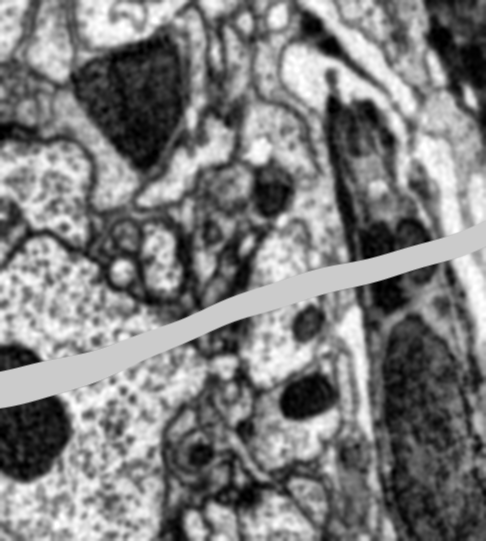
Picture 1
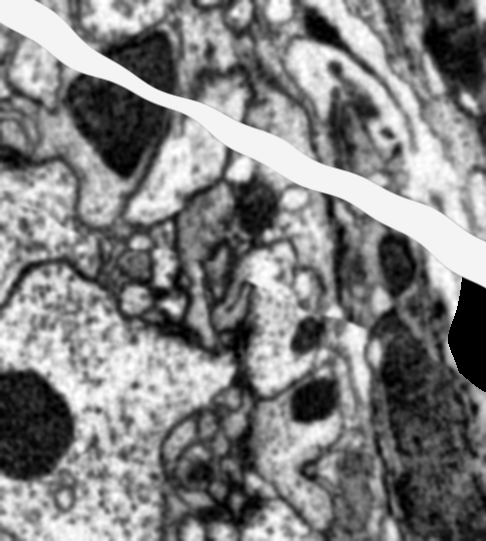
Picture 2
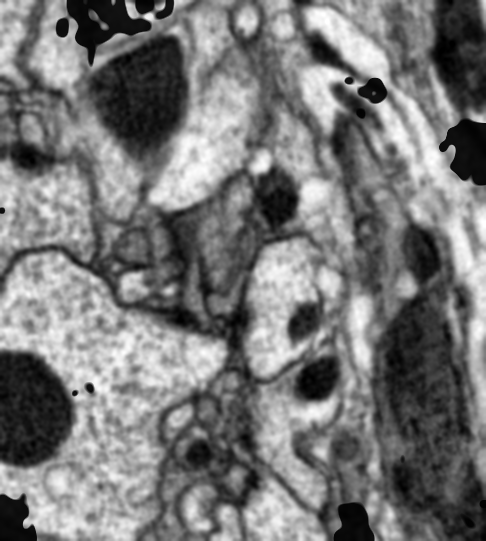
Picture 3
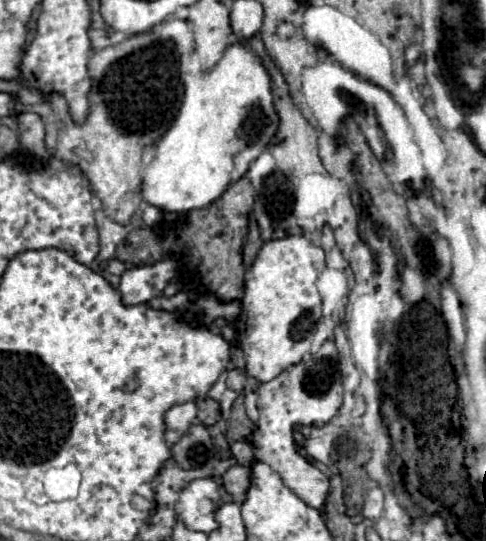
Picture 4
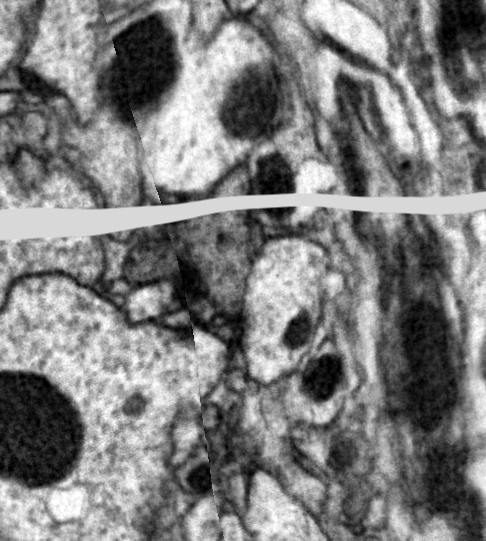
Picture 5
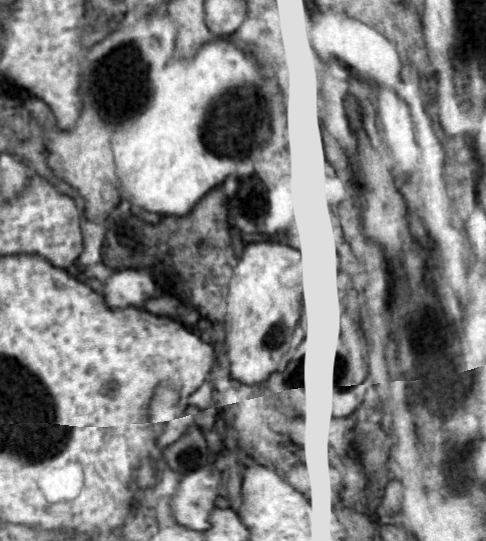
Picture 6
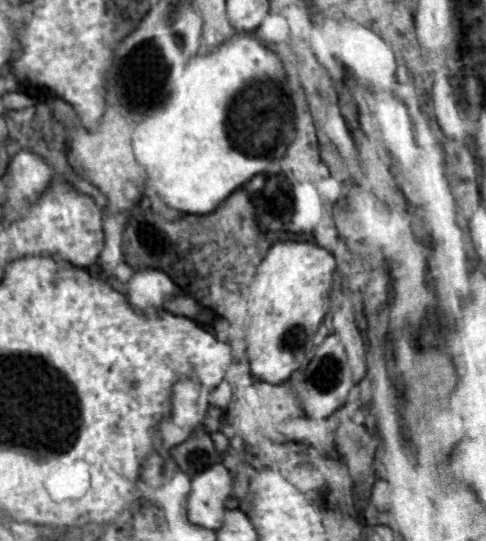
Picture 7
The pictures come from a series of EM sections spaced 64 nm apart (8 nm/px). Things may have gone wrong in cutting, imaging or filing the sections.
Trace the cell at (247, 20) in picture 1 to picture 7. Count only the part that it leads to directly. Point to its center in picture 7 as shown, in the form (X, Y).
(242, 1)

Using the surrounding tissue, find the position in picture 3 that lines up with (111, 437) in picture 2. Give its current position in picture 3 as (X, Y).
(108, 420)

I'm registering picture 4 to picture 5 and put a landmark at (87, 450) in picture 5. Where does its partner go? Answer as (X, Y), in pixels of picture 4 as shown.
(84, 429)

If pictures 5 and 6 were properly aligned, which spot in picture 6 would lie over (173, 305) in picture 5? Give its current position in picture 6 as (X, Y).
(153, 291)

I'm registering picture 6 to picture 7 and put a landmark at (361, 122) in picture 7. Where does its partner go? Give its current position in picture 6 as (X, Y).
(365, 122)

